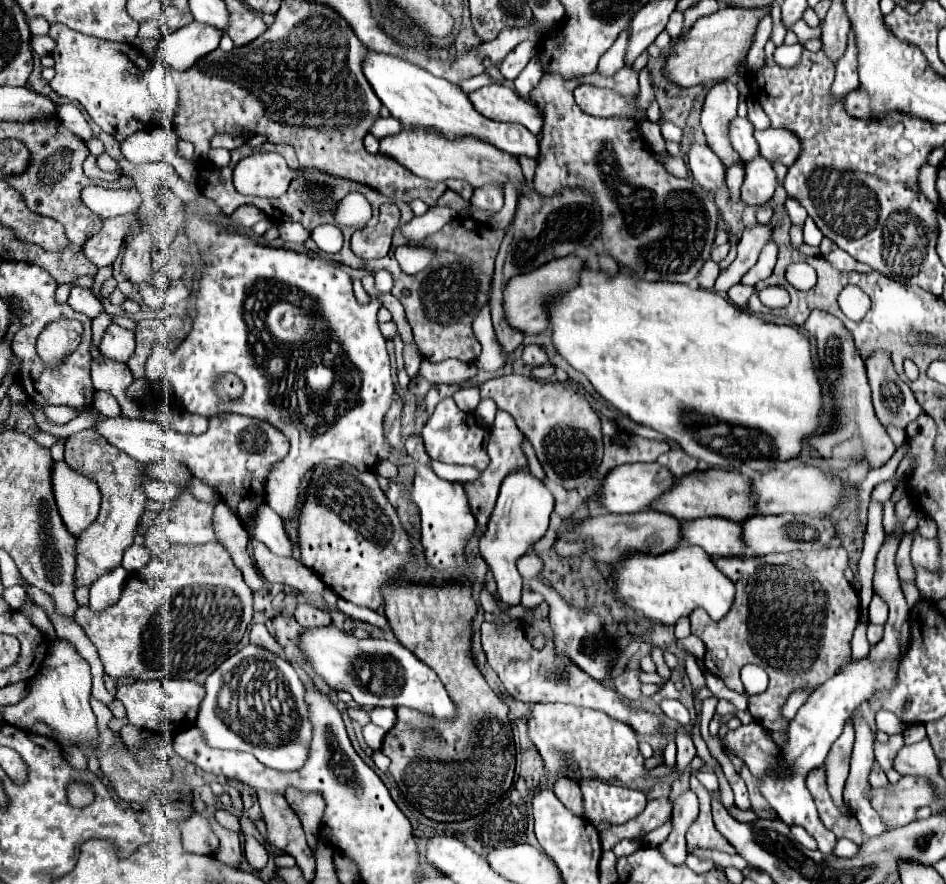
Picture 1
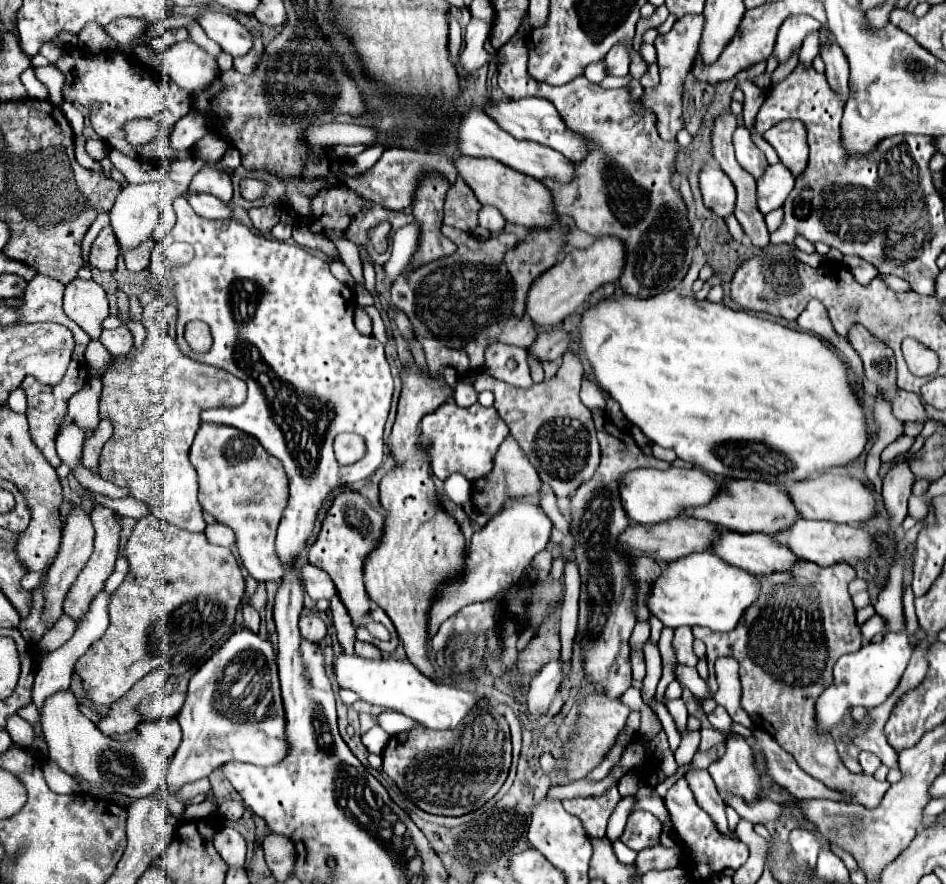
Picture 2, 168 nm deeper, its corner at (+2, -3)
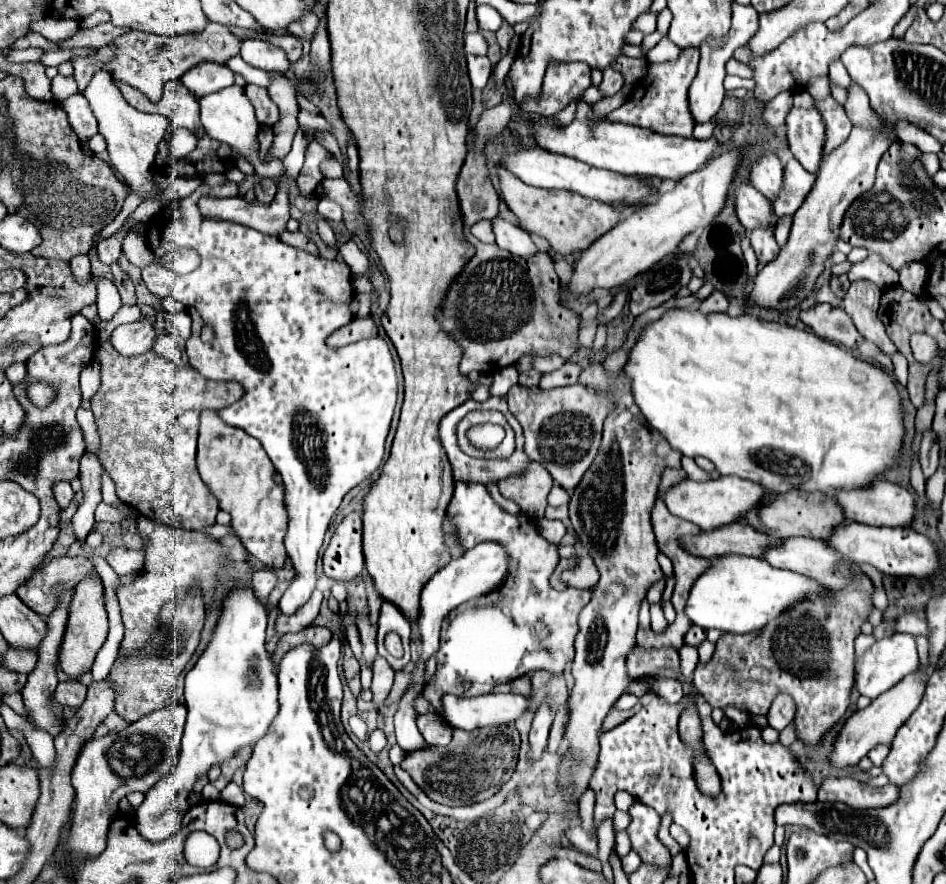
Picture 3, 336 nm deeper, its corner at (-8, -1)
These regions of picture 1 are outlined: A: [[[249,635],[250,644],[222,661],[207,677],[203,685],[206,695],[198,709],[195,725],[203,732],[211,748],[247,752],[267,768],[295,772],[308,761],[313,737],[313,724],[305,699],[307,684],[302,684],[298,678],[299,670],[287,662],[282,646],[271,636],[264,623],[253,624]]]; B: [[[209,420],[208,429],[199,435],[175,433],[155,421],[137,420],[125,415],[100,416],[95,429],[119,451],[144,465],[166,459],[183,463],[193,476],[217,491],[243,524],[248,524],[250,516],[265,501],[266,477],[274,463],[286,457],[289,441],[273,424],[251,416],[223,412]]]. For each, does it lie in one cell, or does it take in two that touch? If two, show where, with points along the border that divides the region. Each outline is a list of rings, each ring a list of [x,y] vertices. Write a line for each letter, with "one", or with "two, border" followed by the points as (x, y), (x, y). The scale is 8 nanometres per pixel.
A: two, border (250, 644), (263, 647), (284, 658)
B: one

